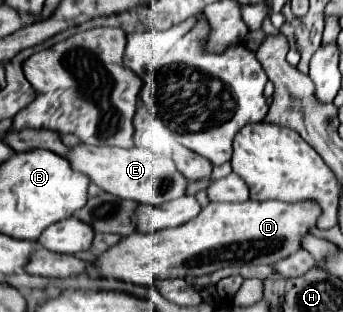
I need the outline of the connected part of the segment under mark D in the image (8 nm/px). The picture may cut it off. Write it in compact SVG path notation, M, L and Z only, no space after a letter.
M248 200L242 204L206 206L190 222L158 232L134 232L104 252L90 274L118 278L132 284L152 286L156 278L194 278L212 274L226 266L276 264L302 248L302 238L316 226L322 210L318 202L278 202Z

